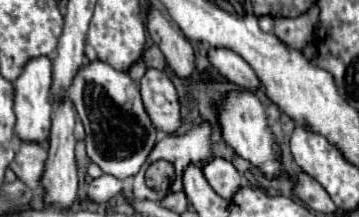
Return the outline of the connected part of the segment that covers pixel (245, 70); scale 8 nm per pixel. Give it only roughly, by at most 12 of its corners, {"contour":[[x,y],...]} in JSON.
{"contour":[[210,48],[208,62],[240,88],[260,86],[250,64],[228,48]]}

